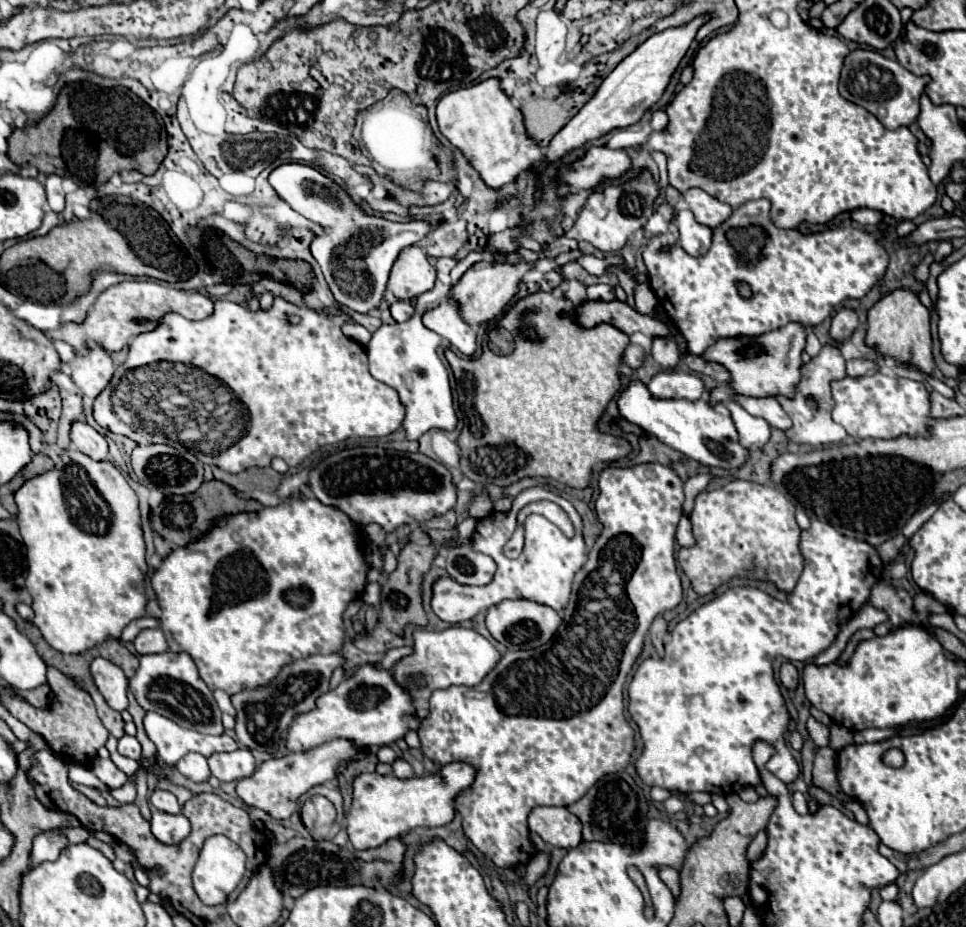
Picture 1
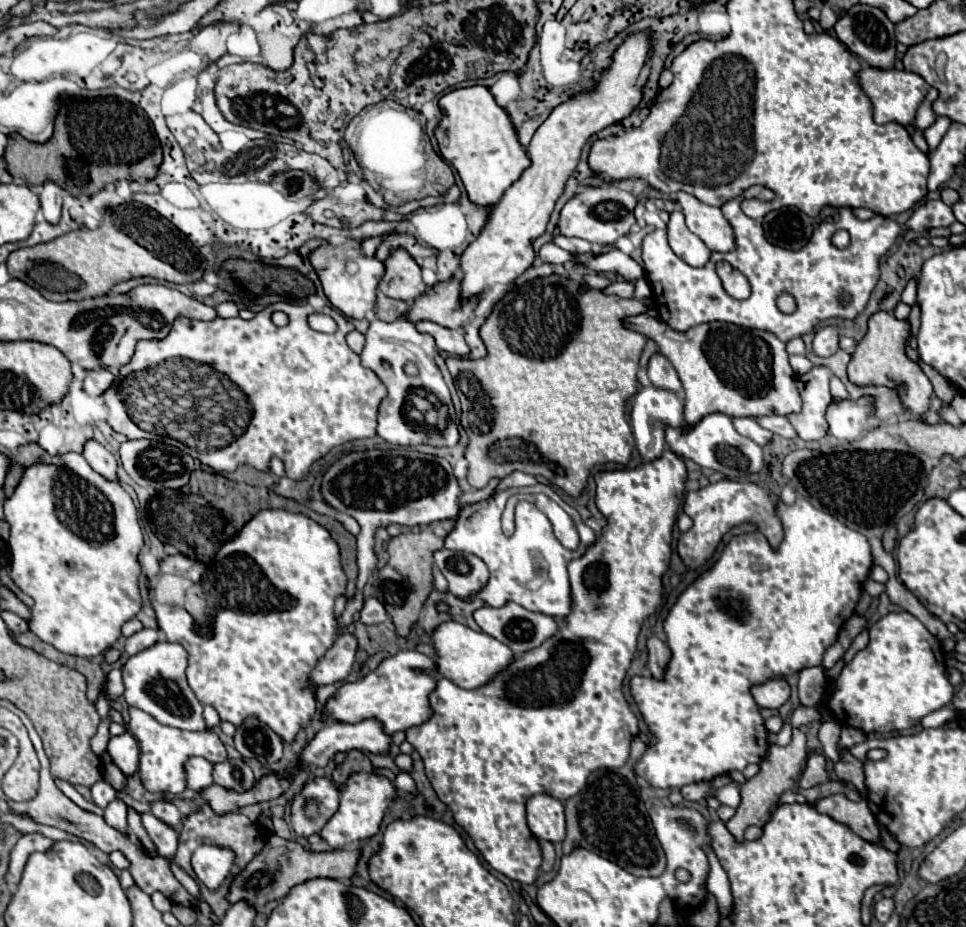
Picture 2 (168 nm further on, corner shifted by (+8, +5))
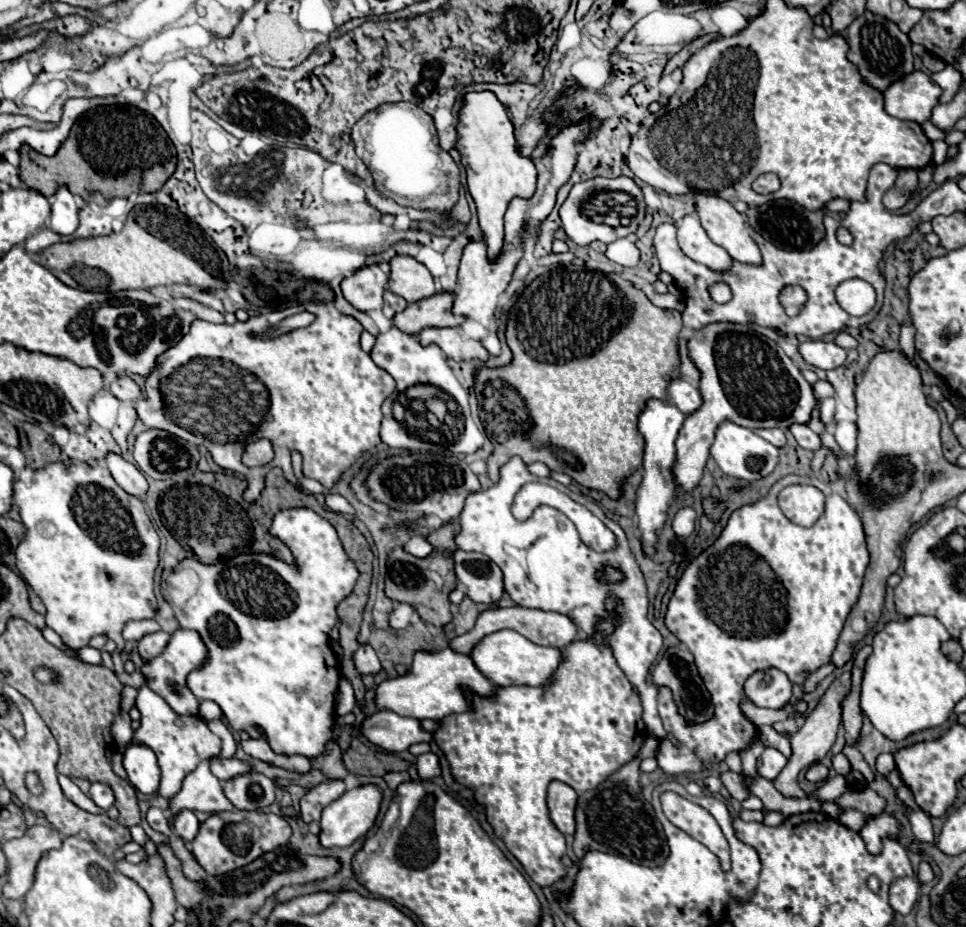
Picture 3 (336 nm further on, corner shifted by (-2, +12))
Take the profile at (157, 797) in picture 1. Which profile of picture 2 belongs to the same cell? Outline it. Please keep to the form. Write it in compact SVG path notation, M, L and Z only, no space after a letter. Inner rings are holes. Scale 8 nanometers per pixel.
M156 800L156 802L152 802L152 814L156 818L160 818L162 822L170 824L172 828L176 828L180 824L180 820L182 820L182 814L178 812L178 808L172 802L168 802L168 800Z

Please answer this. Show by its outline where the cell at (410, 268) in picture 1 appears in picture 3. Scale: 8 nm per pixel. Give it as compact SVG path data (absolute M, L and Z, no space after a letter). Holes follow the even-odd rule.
M396 255L390 261L388 289L404 297L408 303L416 303L436 293L430 271L414 257L408 257L408 255Z

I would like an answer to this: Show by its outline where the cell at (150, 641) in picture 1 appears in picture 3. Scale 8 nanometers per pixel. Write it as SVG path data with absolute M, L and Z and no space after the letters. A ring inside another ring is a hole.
M158 631L158 633L146 635L144 639L140 639L138 641L138 653L142 655L142 661L148 663L156 655L160 655L162 649L168 645L168 641L170 641L170 635L166 631Z

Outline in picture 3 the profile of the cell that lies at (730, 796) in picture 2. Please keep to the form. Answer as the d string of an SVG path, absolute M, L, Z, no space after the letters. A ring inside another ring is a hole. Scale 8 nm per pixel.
M766 747L764 749L764 753L762 753L762 765L760 765L760 769L758 769L758 773L762 775L762 777L766 777L766 779L776 779L778 777L778 773L786 767L786 763L788 763L788 759L784 757L784 755L780 755L776 749L772 749L772 747Z

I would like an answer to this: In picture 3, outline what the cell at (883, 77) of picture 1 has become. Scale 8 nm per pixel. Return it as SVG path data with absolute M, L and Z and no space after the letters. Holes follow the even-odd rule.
M914 71L884 91L884 107L892 117L922 125L930 119L932 109L938 105L940 93L940 85L936 85L926 73Z

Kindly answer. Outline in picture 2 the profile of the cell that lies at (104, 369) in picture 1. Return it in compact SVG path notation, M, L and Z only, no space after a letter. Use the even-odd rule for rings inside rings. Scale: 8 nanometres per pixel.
M94 368L94 370L86 370L86 378L84 378L84 392L90 396L100 396L106 388L110 388L114 382L114 376L108 372L108 368Z

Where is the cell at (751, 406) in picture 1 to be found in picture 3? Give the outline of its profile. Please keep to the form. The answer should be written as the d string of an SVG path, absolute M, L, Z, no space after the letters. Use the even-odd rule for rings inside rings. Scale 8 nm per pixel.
M796 423L796 425L790 425L790 431L796 437L800 447L804 447L808 451L818 451L820 449L820 439L818 439L818 435L810 427Z

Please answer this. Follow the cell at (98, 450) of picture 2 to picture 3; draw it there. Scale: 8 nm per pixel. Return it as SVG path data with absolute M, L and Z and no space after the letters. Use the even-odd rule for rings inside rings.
M108 453L106 457L106 465L114 477L114 481L126 491L132 493L134 497L144 497L148 491L148 481L146 477L138 471L136 465L128 463L124 457L116 455L116 453Z

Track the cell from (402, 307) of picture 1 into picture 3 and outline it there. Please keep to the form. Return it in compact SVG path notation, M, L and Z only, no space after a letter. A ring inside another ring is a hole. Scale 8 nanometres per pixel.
M384 291L384 315L388 317L388 319L392 319L396 313L400 313L400 311L404 311L406 309L406 301L402 299L402 297L398 297L398 295L394 295L392 291Z

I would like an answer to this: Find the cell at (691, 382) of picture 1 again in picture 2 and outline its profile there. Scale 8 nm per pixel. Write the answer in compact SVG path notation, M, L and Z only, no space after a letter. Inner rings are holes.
M654 384L642 386L638 394L634 396L634 406L632 406L632 432L636 438L636 448L642 454L642 458L654 460L662 454L664 450L664 424L670 426L680 426L684 422L684 400L678 398L676 392L670 392L666 388L654 388Z

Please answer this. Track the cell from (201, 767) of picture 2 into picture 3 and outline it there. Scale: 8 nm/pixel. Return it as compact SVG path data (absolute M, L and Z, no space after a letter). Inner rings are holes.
M236 757L232 759L212 759L212 765L210 765L212 773L224 783L228 779L234 779L238 775L244 775L244 773L250 773L252 771L252 765L248 761L240 761Z

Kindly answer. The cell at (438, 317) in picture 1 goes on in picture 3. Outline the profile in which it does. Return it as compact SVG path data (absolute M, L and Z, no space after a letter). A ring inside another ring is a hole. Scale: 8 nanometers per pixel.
M446 327L446 329L424 329L420 335L420 345L438 345L446 357L454 361L488 361L488 351L480 345L480 341L464 341L458 327Z

